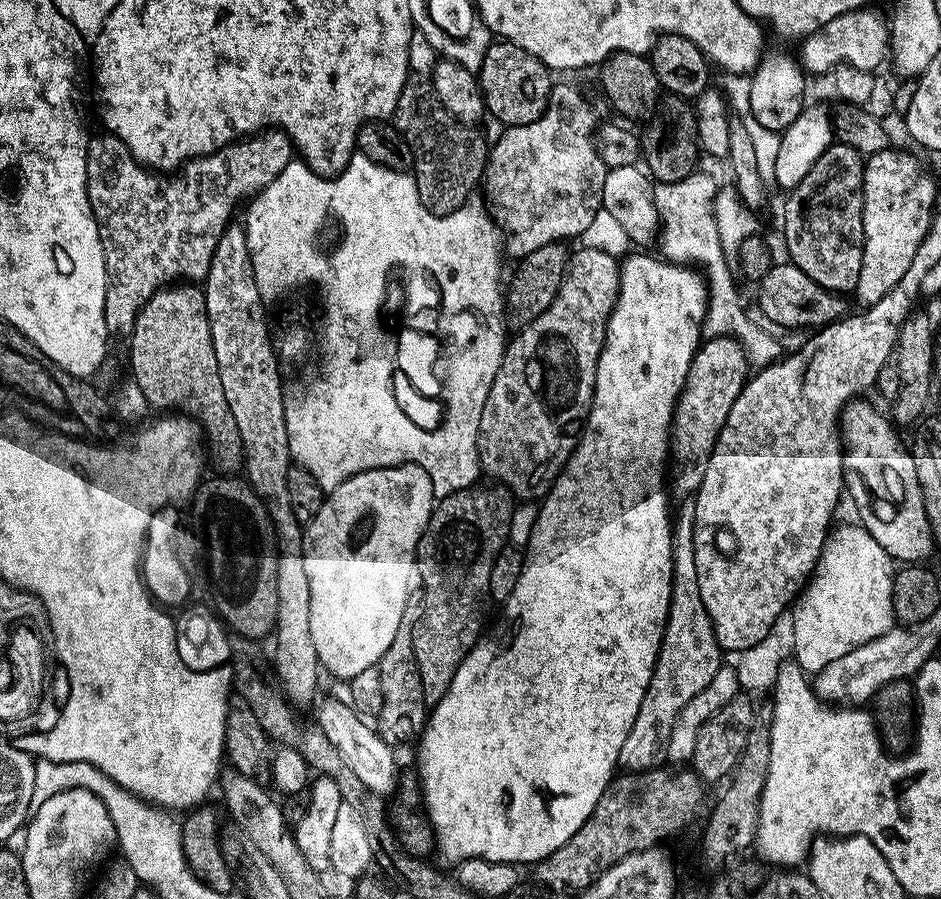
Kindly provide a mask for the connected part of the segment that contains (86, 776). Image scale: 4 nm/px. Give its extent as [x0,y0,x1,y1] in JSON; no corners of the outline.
[32,759,189,877]

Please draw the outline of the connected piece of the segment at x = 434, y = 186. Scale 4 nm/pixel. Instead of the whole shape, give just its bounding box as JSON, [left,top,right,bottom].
[394,75,489,216]

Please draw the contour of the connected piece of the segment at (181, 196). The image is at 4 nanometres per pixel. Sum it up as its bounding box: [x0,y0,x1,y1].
[86,128,294,338]

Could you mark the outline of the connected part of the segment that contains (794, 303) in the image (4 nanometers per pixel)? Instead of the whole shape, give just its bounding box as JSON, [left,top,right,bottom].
[758,262,849,328]

